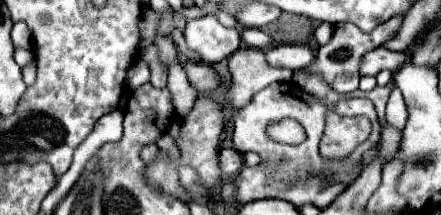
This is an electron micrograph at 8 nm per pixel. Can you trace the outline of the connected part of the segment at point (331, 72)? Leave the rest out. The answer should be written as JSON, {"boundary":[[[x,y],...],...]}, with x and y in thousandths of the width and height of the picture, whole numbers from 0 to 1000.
{"boundary":[[[889,79],[880,98],[871,98],[866,116],[857,116],[848,144],[839,153],[825,153],[816,144],[807,116],[798,107],[766,107],[762,116],[762,144],[757,144],[757,172],[748,200],[730,209],[717,247],[717,274],[707,284],[707,302],[698,302],[689,330],[694,340],[717,340],[726,349],[757,423],[766,433],[798,433],[812,414],[812,377],[816,377],[816,349],[812,349],[812,293],[816,293],[816,265],[862,209],[871,209],[880,181],[889,181],[902,144],[902,126],[912,116],[912,88],[916,79]]]}

